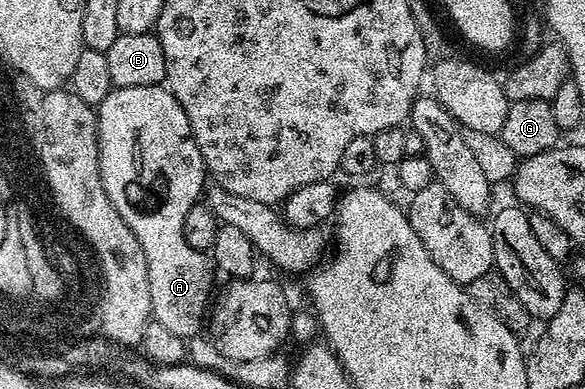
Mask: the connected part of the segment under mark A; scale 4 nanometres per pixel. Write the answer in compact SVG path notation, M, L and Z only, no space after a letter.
M165 85L111 89L110 95L96 108L96 113L98 115L98 168L100 180L104 184L104 192L108 192L108 200L112 200L116 212L120 212L120 216L124 216L124 224L128 224L128 228L132 228L132 232L136 232L136 240L140 240L140 248L144 248L144 260L148 264L148 288L152 296L150 313L153 321L164 324L164 327L168 328L169 332L175 333L176 336L185 340L201 335L204 330L204 323L208 318L208 307L212 302L210 289L214 286L216 270L212 265L211 259L203 251L192 248L184 240L184 216L188 216L188 208L199 205L200 199L204 194L204 187L208 182L208 171L205 164L202 163L200 148L192 136L192 128L188 124L188 116L184 112L182 105L175 100L173 94L170 93Z

